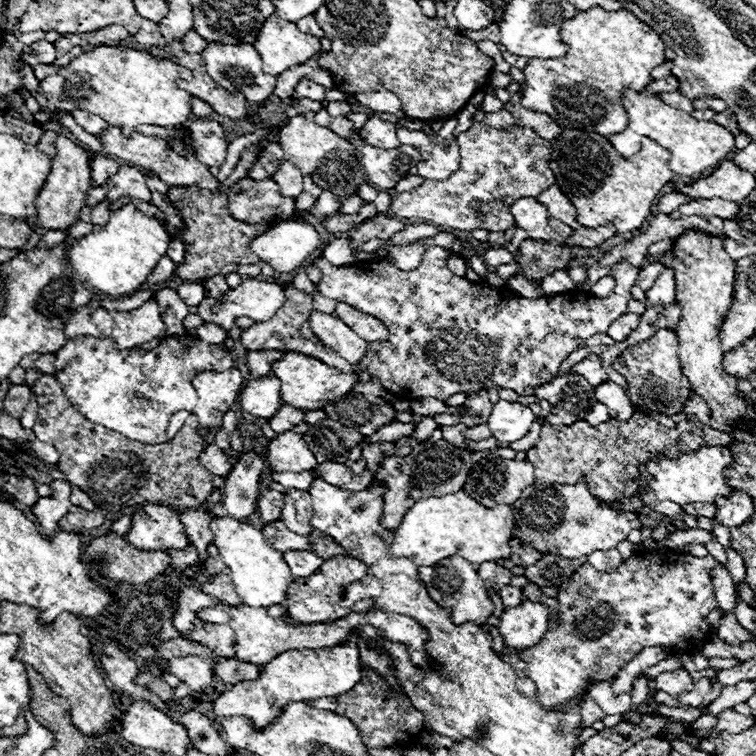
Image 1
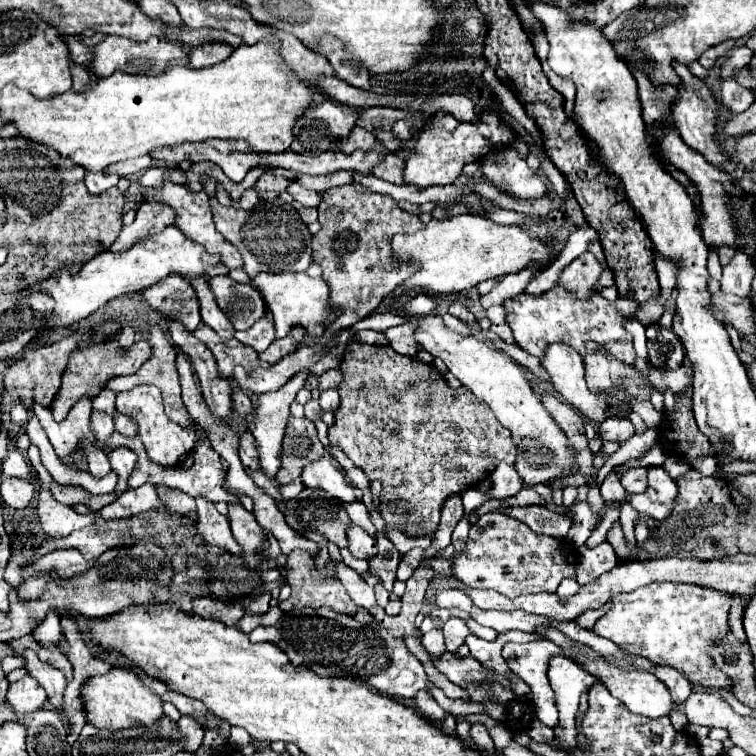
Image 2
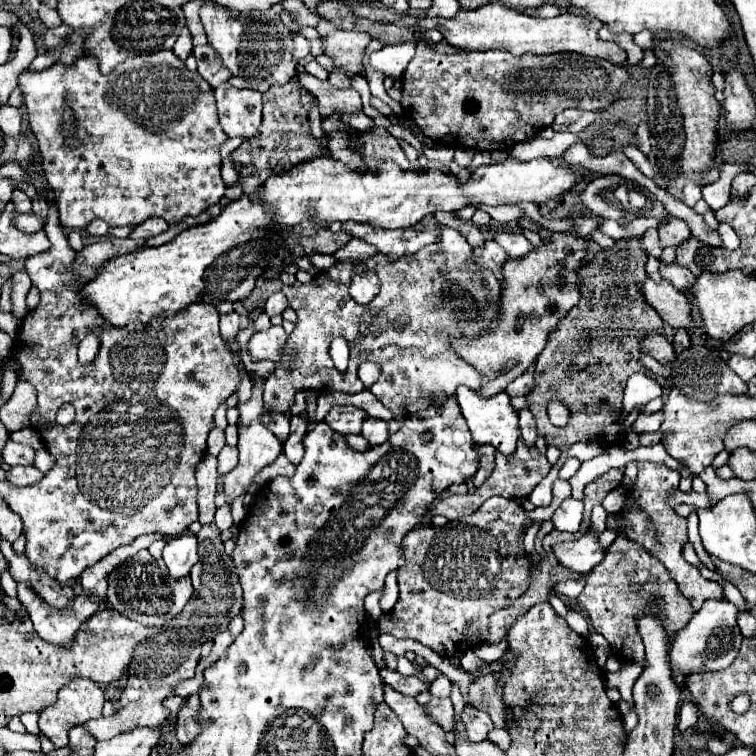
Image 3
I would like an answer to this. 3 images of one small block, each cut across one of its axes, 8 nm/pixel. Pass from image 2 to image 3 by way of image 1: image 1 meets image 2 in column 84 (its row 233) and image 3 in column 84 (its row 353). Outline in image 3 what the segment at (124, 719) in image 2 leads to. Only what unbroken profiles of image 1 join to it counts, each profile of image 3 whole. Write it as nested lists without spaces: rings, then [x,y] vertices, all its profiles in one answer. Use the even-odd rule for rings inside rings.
[[[76,678],[76,680],[68,682],[66,686],[62,686],[62,690],[58,692],[56,704],[52,704],[46,710],[40,712],[40,732],[44,736],[48,736],[56,748],[68,746],[68,730],[72,726],[88,722],[90,718],[100,718],[104,700],[106,700],[104,692],[94,680],[90,680],[90,678]]]

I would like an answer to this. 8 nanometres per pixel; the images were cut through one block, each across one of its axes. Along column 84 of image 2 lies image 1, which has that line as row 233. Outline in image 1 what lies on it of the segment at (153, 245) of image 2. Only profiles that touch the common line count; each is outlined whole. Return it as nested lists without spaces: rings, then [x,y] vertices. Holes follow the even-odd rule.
[[[288,220],[270,226],[250,242],[250,250],[276,272],[292,272],[320,246],[318,232],[304,220]]]

